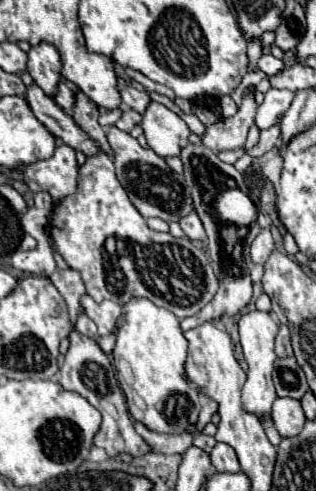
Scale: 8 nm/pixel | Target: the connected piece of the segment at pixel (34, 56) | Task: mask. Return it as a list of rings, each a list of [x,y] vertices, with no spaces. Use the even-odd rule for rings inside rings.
[[[41,42],[37,46],[31,46],[27,56],[29,56],[27,58],[27,70],[33,76],[35,84],[39,88],[43,88],[49,96],[53,96],[57,90],[57,82],[61,78],[59,52],[55,50],[55,46]]]

